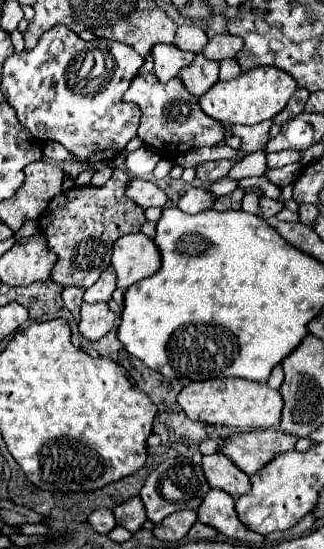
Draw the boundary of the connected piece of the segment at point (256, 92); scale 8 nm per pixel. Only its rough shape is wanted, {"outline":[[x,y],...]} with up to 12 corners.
{"outline":[[258,66],[216,82],[200,106],[222,124],[258,124],[284,110],[298,84]]}

